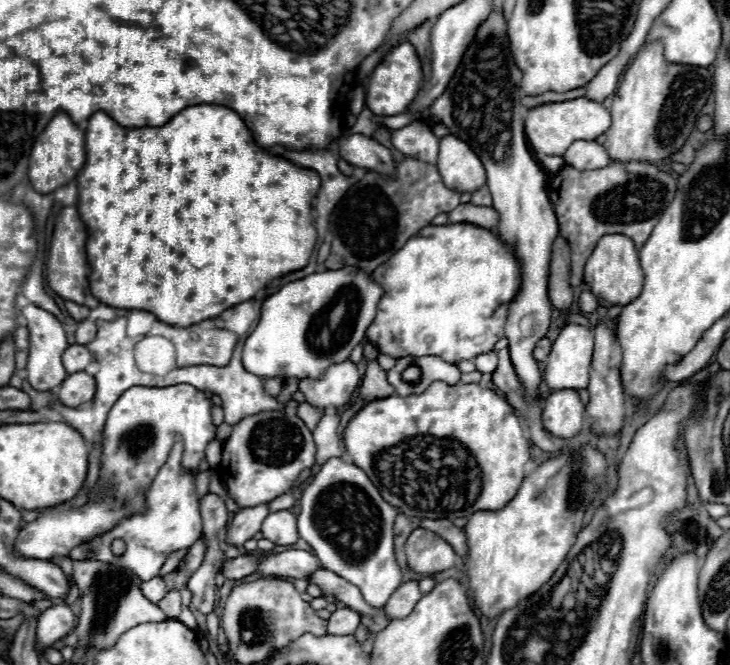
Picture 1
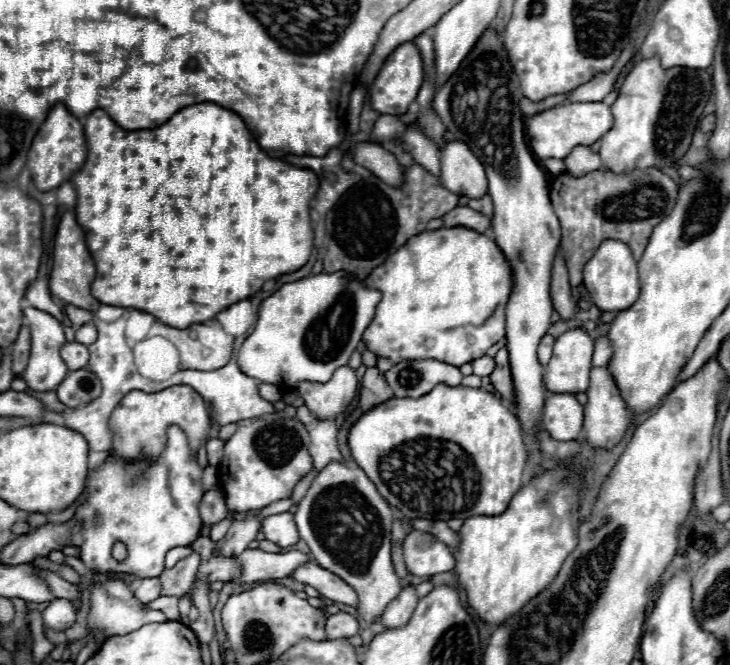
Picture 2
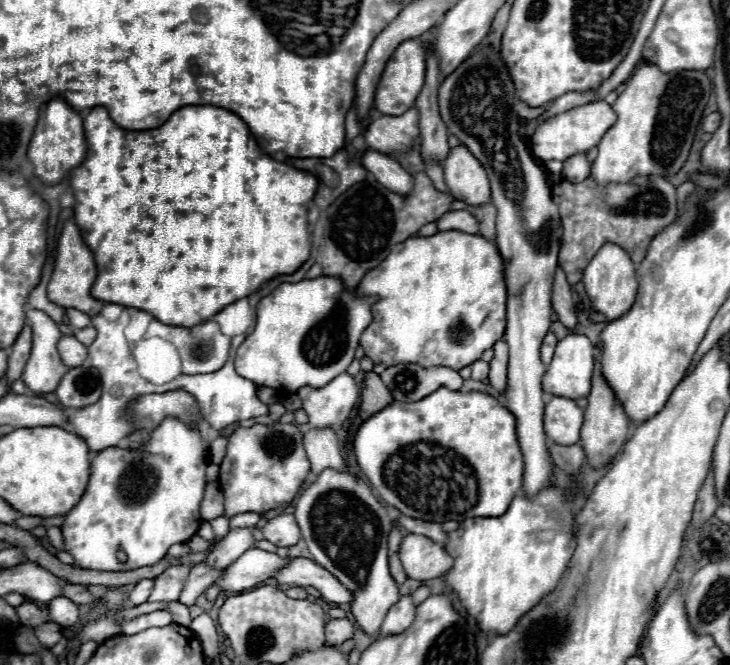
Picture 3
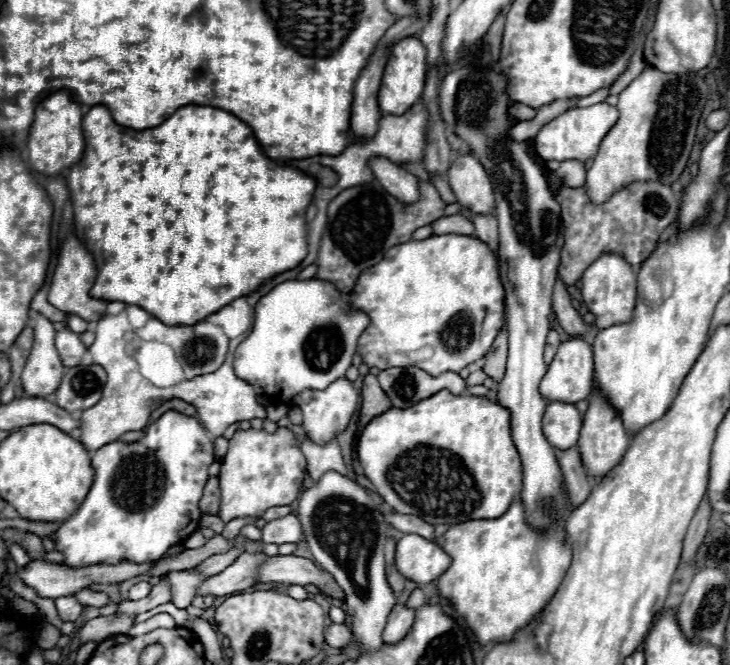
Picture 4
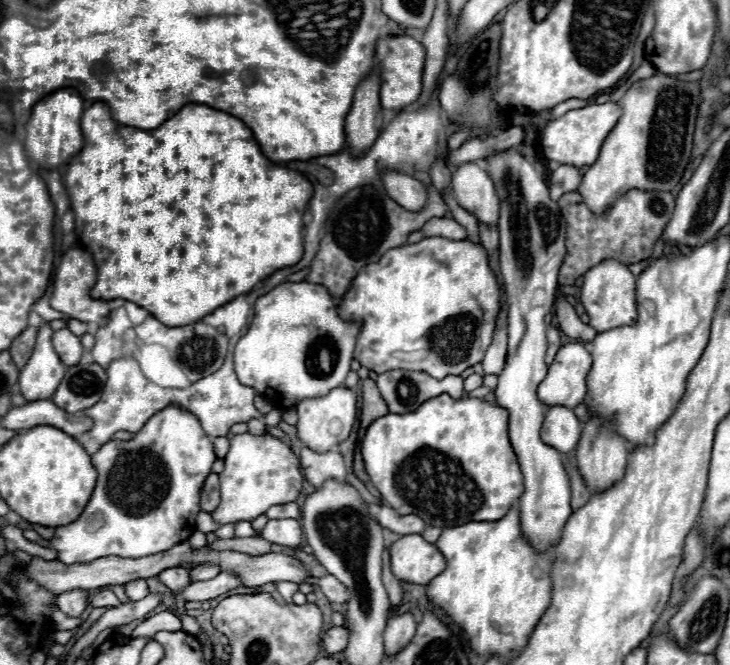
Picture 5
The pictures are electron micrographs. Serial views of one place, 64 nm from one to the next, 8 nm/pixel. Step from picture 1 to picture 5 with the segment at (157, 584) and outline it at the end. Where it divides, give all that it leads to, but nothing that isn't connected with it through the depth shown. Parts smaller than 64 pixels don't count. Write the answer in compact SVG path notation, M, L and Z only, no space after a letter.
M146 580L128 582L128 584L124 584L124 590L126 590L126 596L130 600L142 600L144 596L148 596L148 584L146 584Z

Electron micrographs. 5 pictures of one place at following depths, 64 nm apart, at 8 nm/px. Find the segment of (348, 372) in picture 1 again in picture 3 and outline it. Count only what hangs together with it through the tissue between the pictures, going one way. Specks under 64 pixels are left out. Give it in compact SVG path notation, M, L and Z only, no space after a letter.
M342 372L322 388L302 386L298 396L314 428L338 428L356 404L358 388L354 376Z

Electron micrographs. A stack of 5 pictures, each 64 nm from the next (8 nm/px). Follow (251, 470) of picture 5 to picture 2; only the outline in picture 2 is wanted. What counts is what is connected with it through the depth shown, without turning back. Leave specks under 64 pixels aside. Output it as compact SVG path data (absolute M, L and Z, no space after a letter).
M260 418L248 424L240 424L232 438L226 440L224 458L218 466L218 480L224 488L228 510L262 510L276 500L290 498L300 478L314 468L308 446L310 436L298 418Z

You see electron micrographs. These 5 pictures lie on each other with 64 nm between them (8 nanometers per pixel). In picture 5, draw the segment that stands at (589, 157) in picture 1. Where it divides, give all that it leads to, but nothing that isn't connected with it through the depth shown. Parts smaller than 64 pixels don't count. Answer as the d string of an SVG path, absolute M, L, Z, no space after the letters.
M560 164L558 170L550 174L550 198L558 200L562 194L570 190L578 190L582 182L582 172L576 166L570 164Z

